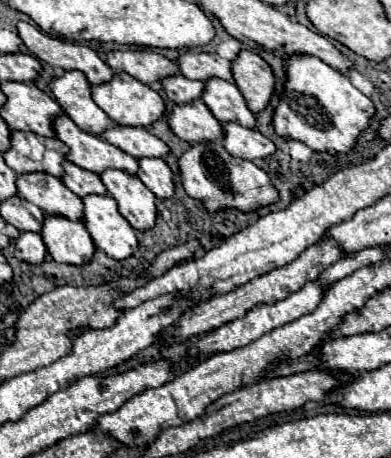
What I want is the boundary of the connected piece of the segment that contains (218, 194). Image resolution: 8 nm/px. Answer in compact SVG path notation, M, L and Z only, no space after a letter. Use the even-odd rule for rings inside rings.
M223 140L211 142L193 142L189 150L185 150L179 158L181 184L191 198L203 200L211 212L219 208L237 208L243 212L255 210L259 206L267 206L277 202L277 190L271 186L269 176L257 168L253 162L235 158L223 148Z

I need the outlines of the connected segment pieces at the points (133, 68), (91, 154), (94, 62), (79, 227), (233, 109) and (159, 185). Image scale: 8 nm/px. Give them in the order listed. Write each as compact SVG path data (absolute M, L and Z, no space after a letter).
M145 48L107 52L105 62L115 72L127 72L143 84L159 82L161 78L179 72L179 68L175 68L175 62L167 60L165 56L161 56L153 50L145 50Z
M59 114L53 120L53 130L55 136L69 146L67 160L77 164L79 168L91 170L95 174L101 174L105 168L119 168L135 174L137 160L133 156L95 134L79 130L67 114Z
M19 22L17 34L39 60L63 70L81 70L91 84L103 84L113 76L113 70L89 46L53 38L29 22Z
M47 214L41 236L49 254L63 264L81 266L89 262L95 252L95 244L79 220Z
M209 78L201 98L219 122L239 122L247 128L255 128L255 116L245 106L245 100L235 84L221 78Z
M141 158L137 178L157 198L169 198L173 194L173 174L163 158Z

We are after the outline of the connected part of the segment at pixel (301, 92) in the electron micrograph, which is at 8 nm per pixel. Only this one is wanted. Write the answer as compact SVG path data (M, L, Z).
M289 54L285 58L285 74L283 94L273 114L275 132L283 138L299 140L317 152L335 150L347 154L375 114L373 102L359 92L345 74L311 54Z

